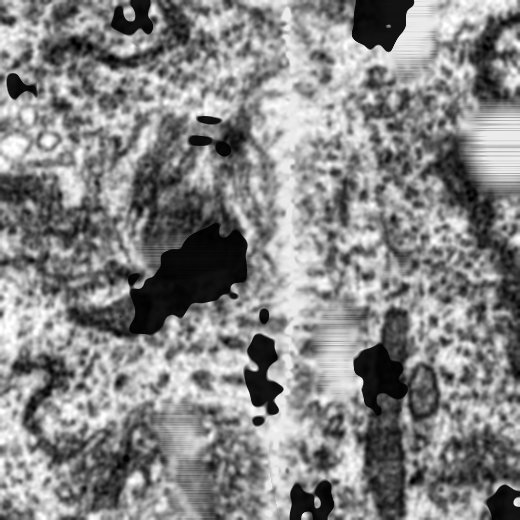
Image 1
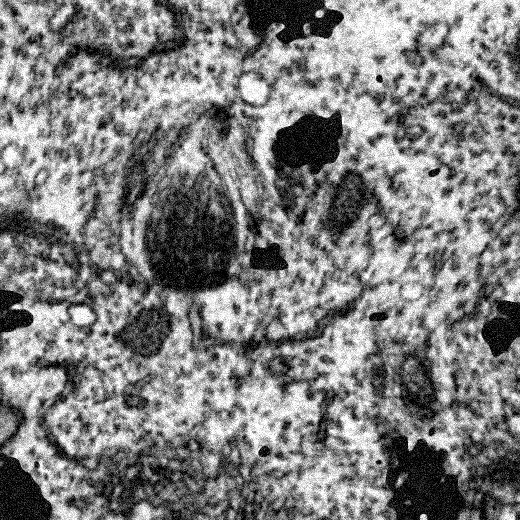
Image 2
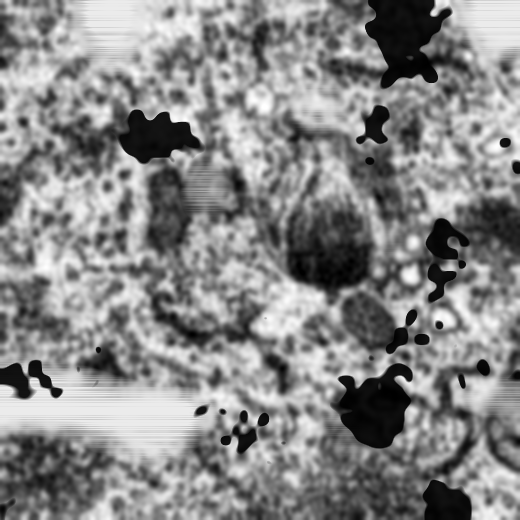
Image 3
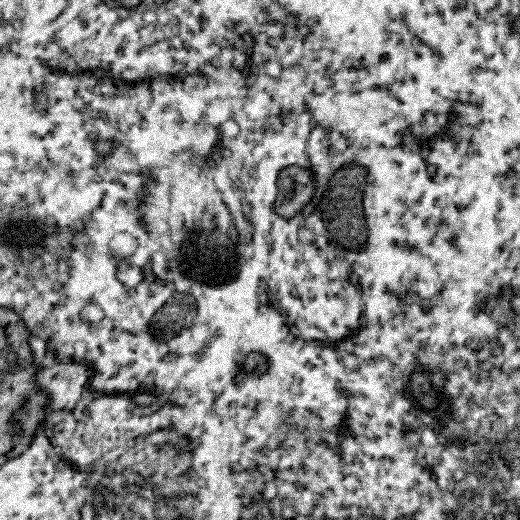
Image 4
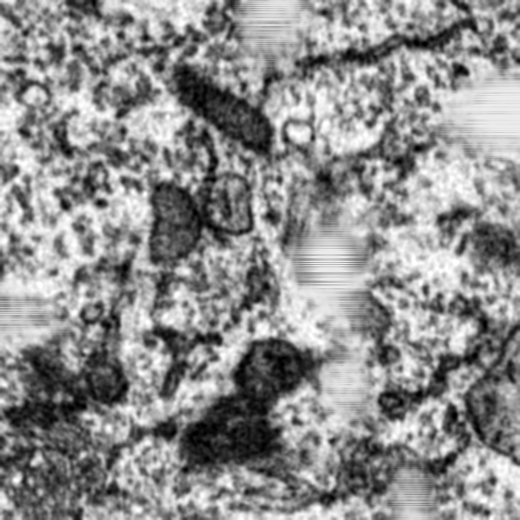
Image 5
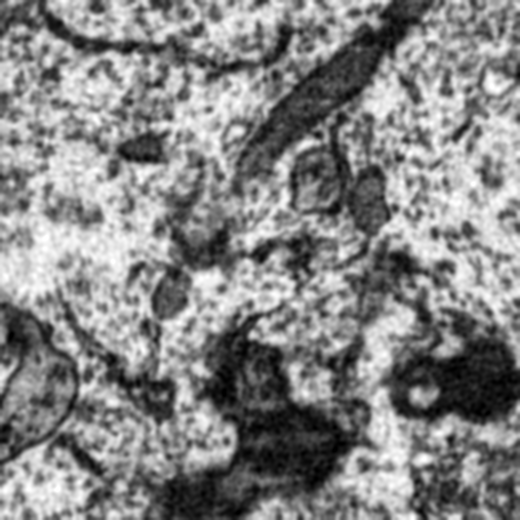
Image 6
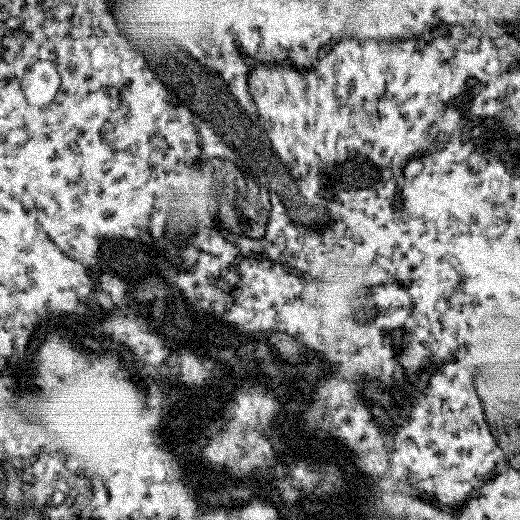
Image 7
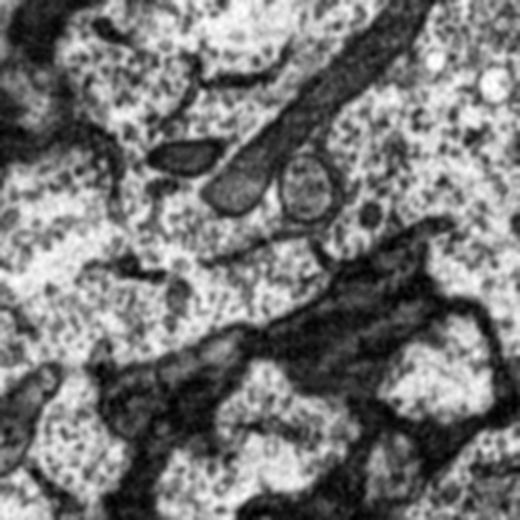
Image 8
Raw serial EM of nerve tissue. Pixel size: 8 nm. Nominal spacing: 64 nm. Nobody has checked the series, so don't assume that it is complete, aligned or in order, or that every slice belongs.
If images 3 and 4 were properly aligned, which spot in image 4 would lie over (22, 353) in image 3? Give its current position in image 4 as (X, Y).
(501, 362)

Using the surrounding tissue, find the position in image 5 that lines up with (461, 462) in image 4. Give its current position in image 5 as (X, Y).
(86, 446)

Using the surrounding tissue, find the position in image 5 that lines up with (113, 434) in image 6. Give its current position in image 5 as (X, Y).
(427, 439)

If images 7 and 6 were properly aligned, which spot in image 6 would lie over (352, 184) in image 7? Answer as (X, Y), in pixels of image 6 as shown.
(164, 161)

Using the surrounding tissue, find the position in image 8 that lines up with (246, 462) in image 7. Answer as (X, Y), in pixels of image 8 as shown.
(276, 462)

